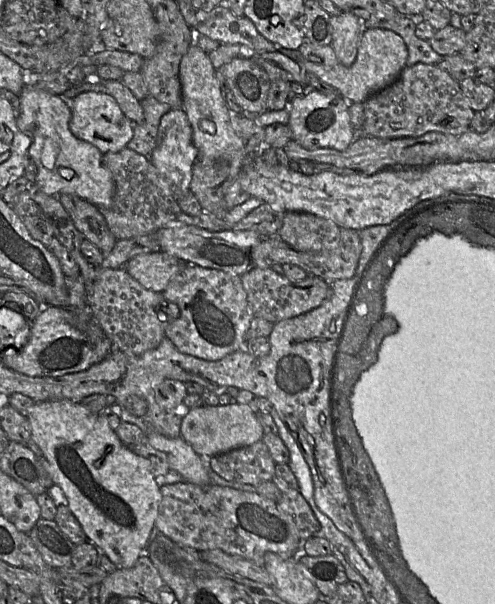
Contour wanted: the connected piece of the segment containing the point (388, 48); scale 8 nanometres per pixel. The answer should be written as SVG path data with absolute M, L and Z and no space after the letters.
M379 28L362 31L356 60L349 67L339 62L331 45L316 46L305 40L298 50L300 66L333 86L349 103L364 102L373 93L393 83L405 68L408 58L403 38L392 30Z

